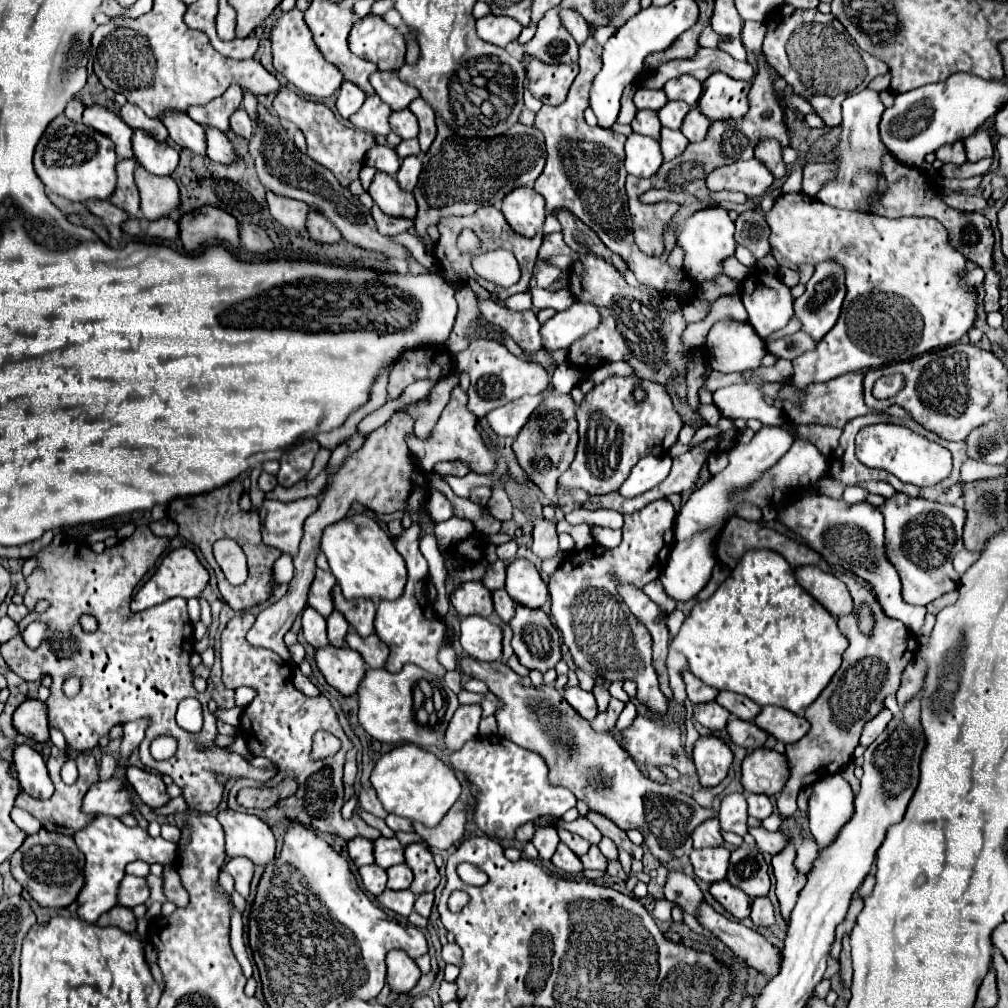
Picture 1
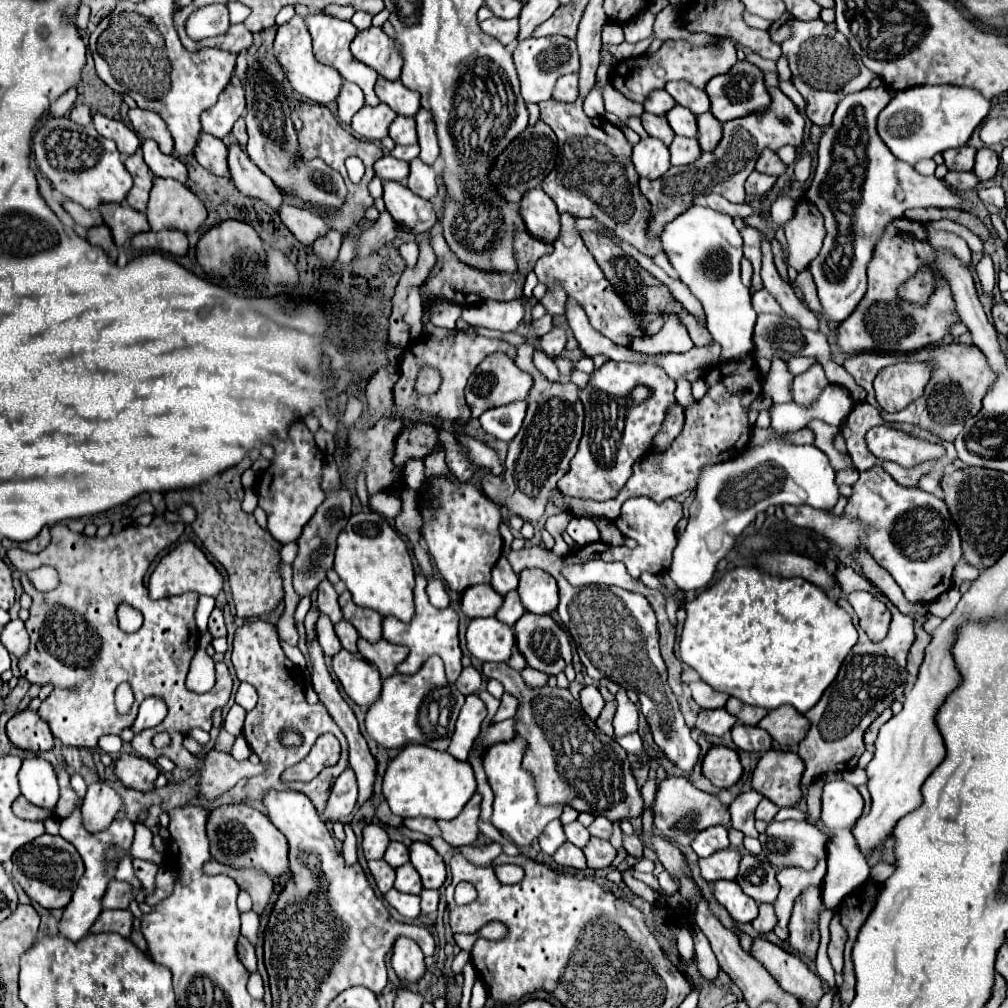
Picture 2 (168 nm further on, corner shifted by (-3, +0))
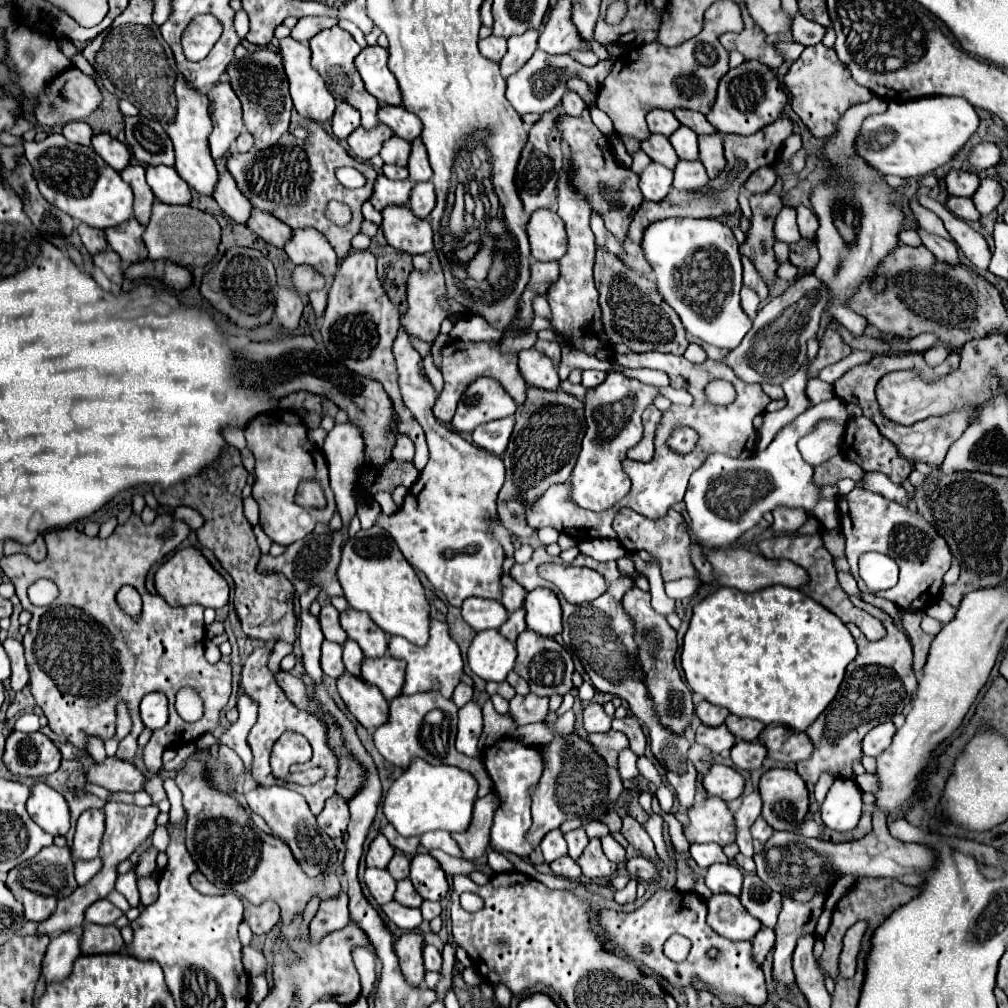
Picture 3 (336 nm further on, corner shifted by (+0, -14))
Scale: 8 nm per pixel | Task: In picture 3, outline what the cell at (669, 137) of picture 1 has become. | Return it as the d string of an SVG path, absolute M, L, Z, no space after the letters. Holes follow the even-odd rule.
M681 160L677 164L675 180L673 180L673 186L677 190L701 190L707 186L707 182L709 182L709 176L699 160L695 160L695 162Z

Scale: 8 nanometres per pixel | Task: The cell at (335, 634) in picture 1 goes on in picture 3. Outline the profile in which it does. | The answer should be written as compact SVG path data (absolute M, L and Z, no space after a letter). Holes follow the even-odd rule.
M347 640L343 646L343 662L347 672L351 672L353 676L361 676L361 660L363 660L361 648L353 640Z

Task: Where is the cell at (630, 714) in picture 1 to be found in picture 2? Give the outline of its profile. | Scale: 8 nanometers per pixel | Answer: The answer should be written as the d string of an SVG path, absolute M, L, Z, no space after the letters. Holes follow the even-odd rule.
M636 732L626 734L626 736L620 736L620 738L616 738L616 742L618 742L626 752L632 752L632 754L642 752L642 740L640 740L640 736L638 736Z

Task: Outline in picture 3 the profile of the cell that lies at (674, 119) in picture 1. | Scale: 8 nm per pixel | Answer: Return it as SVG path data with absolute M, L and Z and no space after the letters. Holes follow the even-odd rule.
M681 126L675 134L671 134L671 144L681 160L697 160L699 150L697 150L697 134L689 132L689 128Z

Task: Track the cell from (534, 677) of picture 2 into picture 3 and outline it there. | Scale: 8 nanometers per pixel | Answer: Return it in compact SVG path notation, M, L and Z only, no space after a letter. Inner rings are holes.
M535 694L515 696L511 700L511 710L509 710L509 714L517 720L519 726L531 722L543 722L547 712L549 712L549 698L541 698Z

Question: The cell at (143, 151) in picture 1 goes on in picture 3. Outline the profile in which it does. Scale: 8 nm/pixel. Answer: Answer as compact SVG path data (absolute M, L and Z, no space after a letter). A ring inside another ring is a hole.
M149 166L147 184L151 186L155 198L163 204L189 204L191 188L185 180L169 166Z

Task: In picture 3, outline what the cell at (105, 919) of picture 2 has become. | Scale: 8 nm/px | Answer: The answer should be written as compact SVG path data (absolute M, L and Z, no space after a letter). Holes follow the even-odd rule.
M83 924L81 928L81 954L115 954L123 946L123 938L115 926Z

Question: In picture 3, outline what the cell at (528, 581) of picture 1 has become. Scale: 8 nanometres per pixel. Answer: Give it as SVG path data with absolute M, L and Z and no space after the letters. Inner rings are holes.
M537 588L527 594L525 598L525 610L527 610L527 626L541 634L553 638L555 634L561 634L561 606L557 596L547 588Z

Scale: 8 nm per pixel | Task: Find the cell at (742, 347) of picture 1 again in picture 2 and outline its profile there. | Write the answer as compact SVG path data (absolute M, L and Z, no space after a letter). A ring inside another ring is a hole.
M690 206L664 226L660 240L670 264L680 274L680 280L704 306L712 340L722 346L720 362L754 358L752 336L756 312L750 304L750 290L740 280L742 236L732 224L732 218L706 206Z

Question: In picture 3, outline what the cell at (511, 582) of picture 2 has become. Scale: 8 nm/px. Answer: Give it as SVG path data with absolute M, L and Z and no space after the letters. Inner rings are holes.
M503 576L503 598L501 598L501 604L509 612L515 612L517 608L521 608L523 602L525 602L525 596L527 596L527 590L521 584L517 584L511 576Z

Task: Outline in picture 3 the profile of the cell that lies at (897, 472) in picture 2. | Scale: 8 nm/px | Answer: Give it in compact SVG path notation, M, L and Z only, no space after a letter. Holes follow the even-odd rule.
M865 416L851 418L847 422L847 432L843 438L843 452L849 460L857 462L867 472L881 472L889 476L895 484L907 480L913 464L899 456L897 448L881 436L875 424Z

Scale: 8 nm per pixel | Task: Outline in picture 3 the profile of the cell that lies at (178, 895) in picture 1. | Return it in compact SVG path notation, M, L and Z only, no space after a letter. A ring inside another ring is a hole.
M137 878L137 888L141 892L143 906L149 906L157 900L157 880L155 878Z

